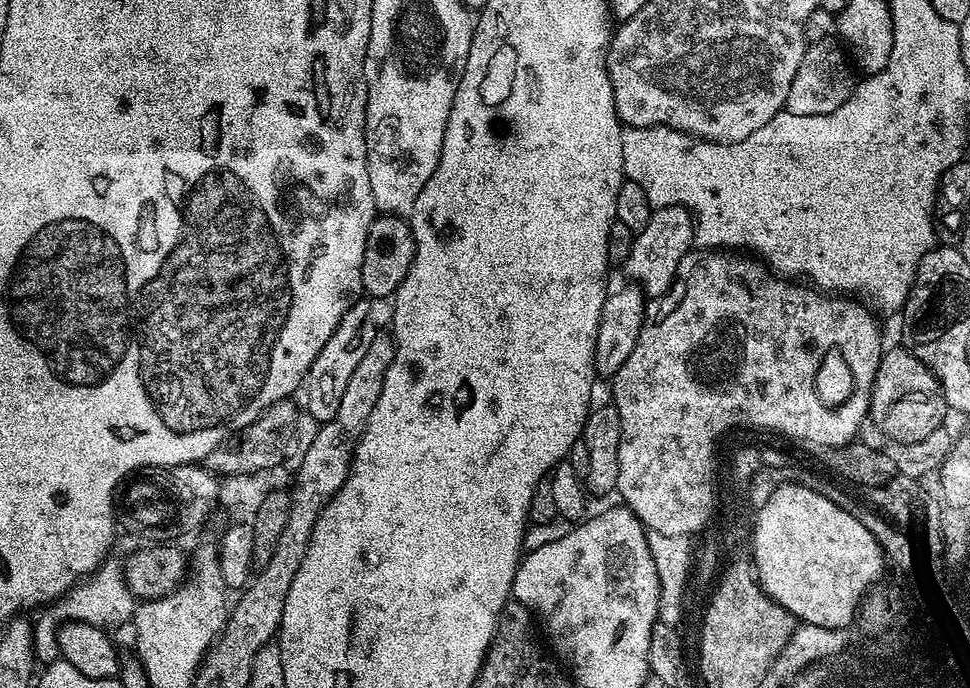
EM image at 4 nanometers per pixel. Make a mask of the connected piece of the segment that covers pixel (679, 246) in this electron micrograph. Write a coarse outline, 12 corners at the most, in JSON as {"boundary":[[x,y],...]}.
{"boundary":[[655,209],[622,265],[645,297],[663,296],[693,251],[694,216]]}

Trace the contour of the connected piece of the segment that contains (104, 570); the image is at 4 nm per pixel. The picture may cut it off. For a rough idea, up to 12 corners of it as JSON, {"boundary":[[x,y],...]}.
{"boundary":[[101,564],[34,620],[34,651],[57,659],[56,634],[73,620],[111,629],[131,621],[138,600]]}

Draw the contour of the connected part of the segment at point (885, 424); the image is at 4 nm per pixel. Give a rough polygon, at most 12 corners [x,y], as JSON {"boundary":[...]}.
{"boundary":[[903,346],[883,353],[868,403],[896,446],[950,409],[938,378]]}

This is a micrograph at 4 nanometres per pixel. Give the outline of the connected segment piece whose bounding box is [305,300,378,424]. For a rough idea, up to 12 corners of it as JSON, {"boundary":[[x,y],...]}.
{"boundary":[[370,306],[343,315],[306,377],[307,413],[334,418],[378,335]]}

